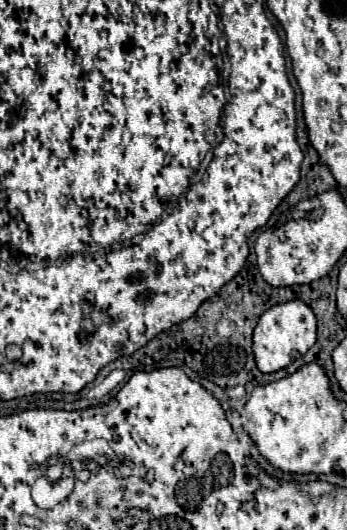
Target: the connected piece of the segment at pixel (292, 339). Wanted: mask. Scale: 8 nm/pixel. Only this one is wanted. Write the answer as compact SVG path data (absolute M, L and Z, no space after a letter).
M291 300L265 310L257 320L257 326L253 332L253 356L255 356L257 368L269 374L289 366L291 354L293 352L305 354L315 344L315 336L317 336L317 320L313 310L305 302Z

